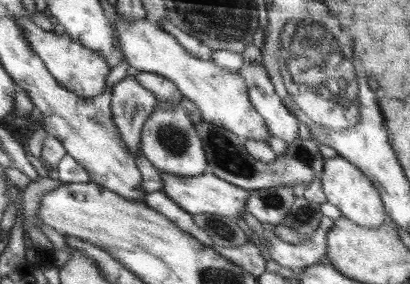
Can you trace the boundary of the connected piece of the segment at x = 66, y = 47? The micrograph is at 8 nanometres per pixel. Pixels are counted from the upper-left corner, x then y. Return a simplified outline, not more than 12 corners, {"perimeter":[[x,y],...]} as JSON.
{"perimeter":[[16,18],[53,77],[84,98],[106,90],[107,59],[68,33]]}

